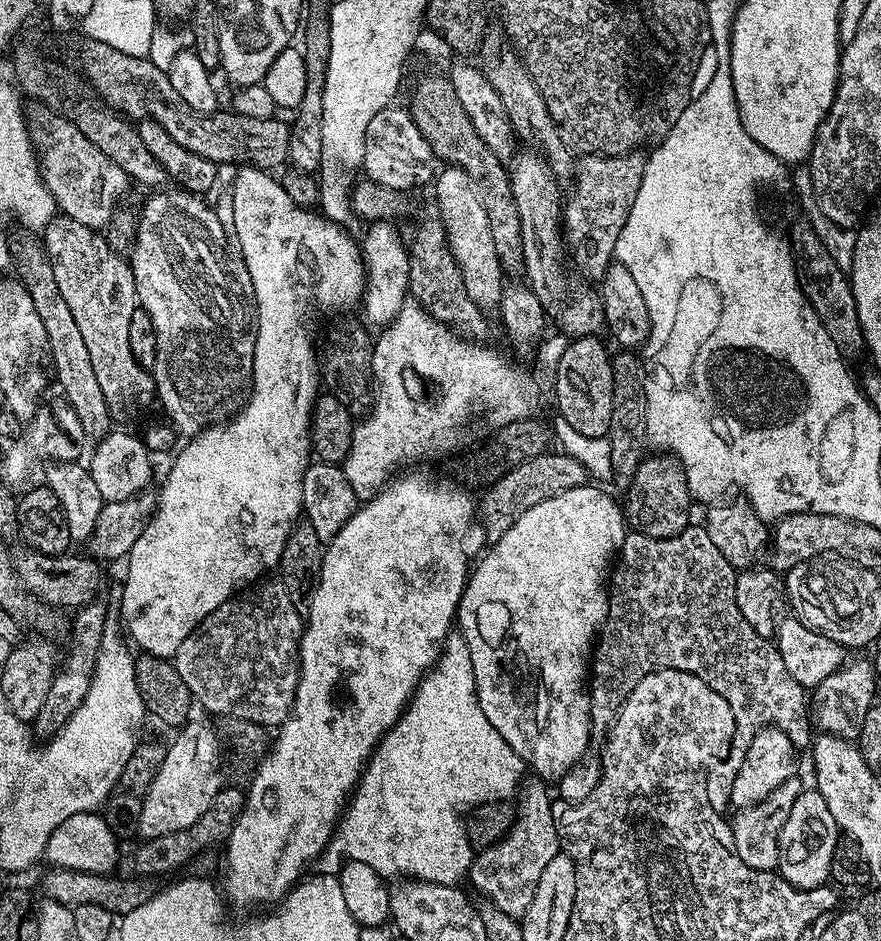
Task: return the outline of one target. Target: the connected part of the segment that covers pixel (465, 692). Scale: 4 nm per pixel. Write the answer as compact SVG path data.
M449 635L435 669L421 681L399 723L375 749L338 822L336 835L314 865L315 871L321 876L335 876L345 861L354 861L372 866L383 878L400 876L396 878L459 885L459 880L469 875L474 859L466 817L479 805L511 801L524 768L526 772L524 757L504 741L482 710L466 642L459 635Z

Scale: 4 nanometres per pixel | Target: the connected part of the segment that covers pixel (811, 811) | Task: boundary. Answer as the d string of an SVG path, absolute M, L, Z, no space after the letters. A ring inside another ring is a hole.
M815 790L801 791L798 802L790 806L790 818L786 818L780 831L779 875L789 880L795 888L807 890L827 885L832 874L834 850L841 836L826 798Z

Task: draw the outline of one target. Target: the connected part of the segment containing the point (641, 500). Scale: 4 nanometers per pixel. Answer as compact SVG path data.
M656 454L643 459L640 467L635 469L632 485L628 488L628 497L622 500L622 511L627 527L633 532L641 532L651 540L669 540L689 527L688 484L684 481L683 471L677 461L668 454Z

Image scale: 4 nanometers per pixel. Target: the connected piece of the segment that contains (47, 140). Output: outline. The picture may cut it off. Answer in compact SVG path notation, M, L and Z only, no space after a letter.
M67 115L50 117L41 126L40 133L38 131L35 133L34 140L38 145L38 159L44 177L44 184L56 199L57 209L92 229L107 229L112 223L113 216L121 207L120 199L123 198L124 191L130 187L130 181L126 173L109 156L104 154Z

